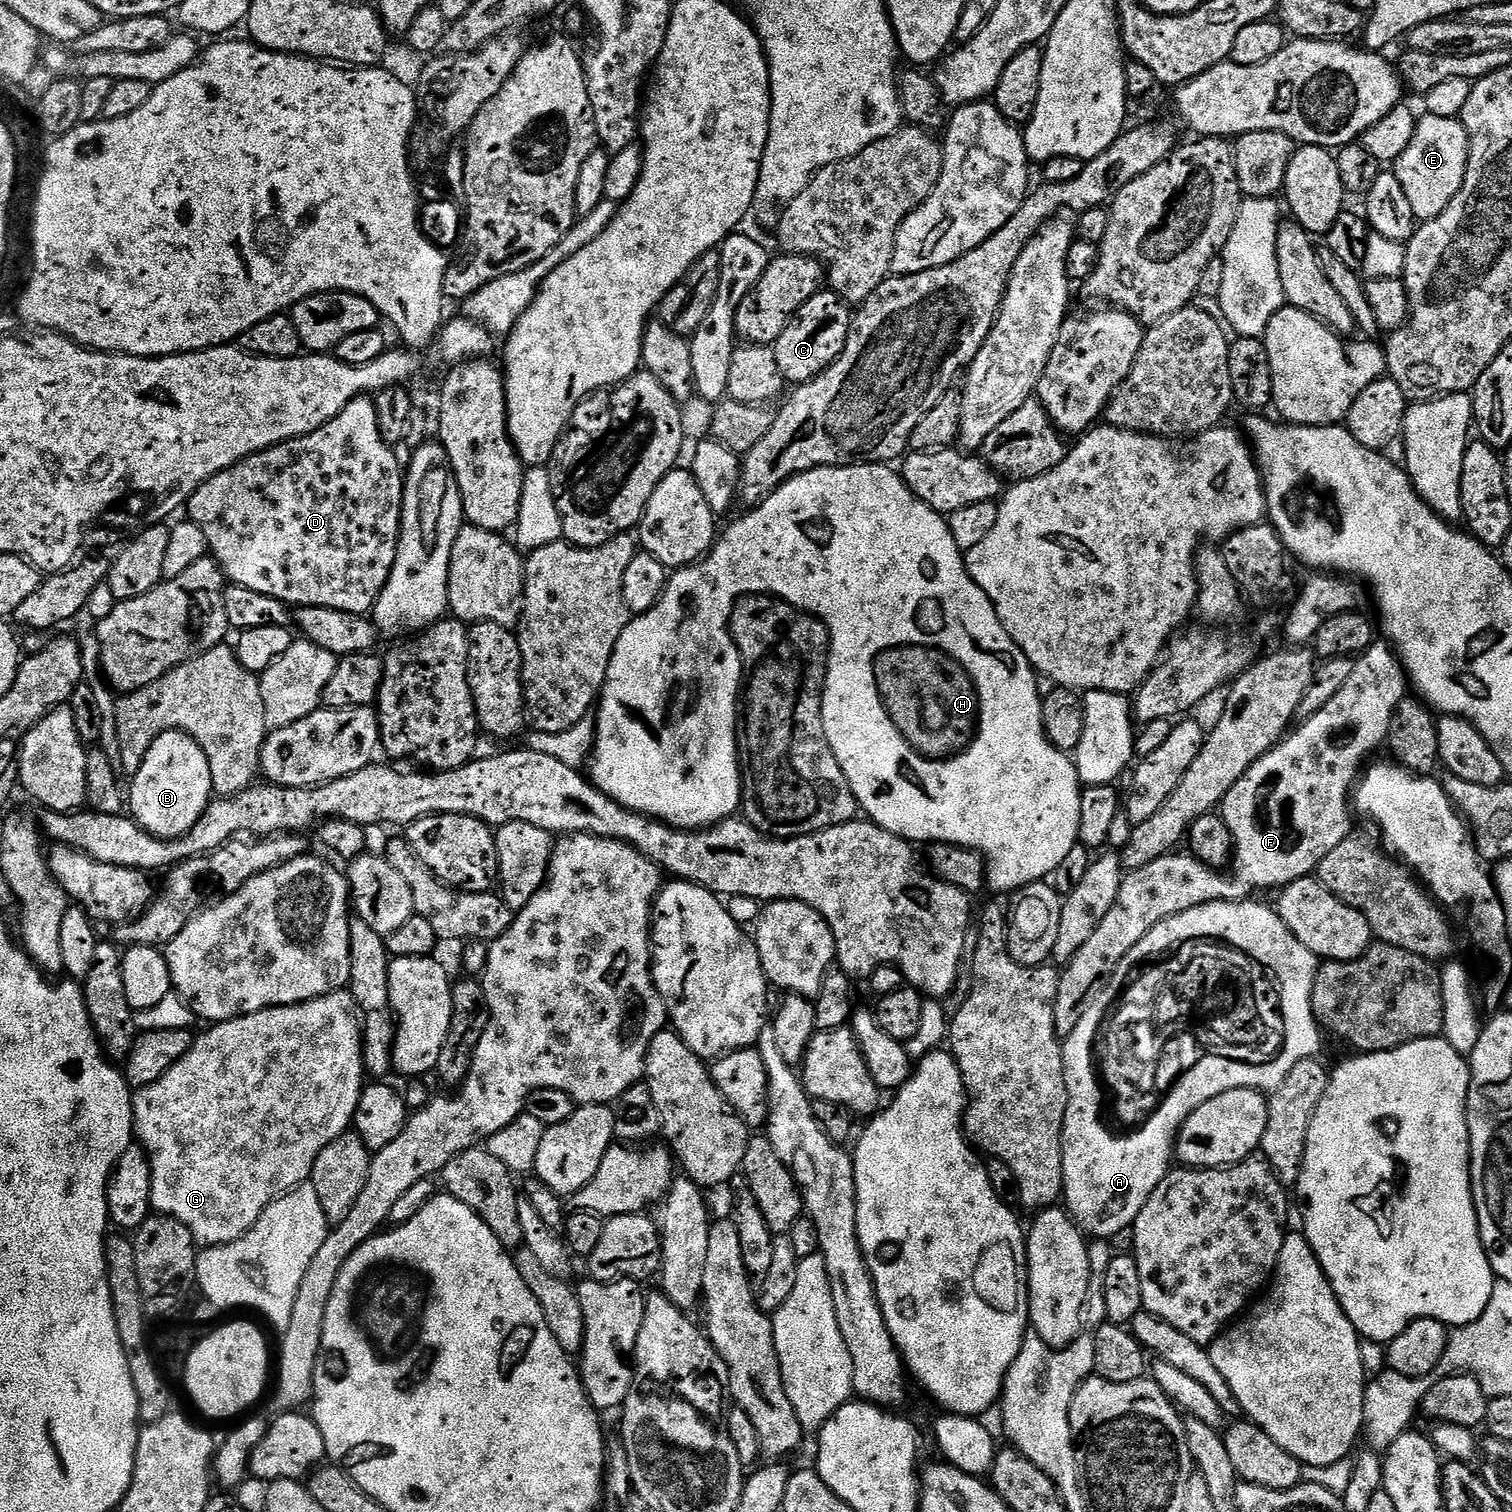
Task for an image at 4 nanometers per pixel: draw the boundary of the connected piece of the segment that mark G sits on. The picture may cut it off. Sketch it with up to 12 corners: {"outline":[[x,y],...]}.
{"outline":[[351,991],[222,1020],[132,1097],[152,1206],[219,1248],[366,1087]]}

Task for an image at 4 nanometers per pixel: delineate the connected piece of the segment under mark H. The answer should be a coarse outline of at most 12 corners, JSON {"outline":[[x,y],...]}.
{"outline":[[791,476],[633,615],[590,779],[742,808],[732,608],[828,628],[863,815],[1051,877],[1082,783],[947,519]]}

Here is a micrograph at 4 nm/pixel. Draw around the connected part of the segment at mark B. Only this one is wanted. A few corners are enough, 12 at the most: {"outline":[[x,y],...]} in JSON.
{"outline":[[185,732],[154,738],[126,792],[131,819],[176,840],[214,796]]}

